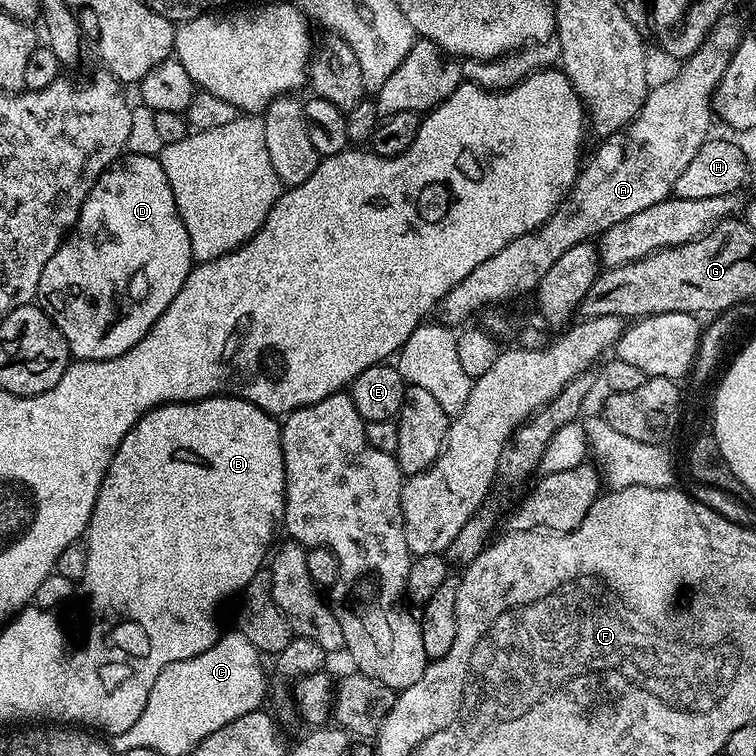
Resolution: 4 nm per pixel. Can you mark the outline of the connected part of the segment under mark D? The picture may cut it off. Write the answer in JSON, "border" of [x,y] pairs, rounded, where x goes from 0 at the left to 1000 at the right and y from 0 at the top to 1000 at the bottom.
{"border":[[[169,204],[157,214],[142,222],[130,235],[130,241],[119,251],[114,267],[108,267],[108,278],[101,290],[101,299],[86,312],[85,319],[71,331],[66,347],[61,347],[61,357],[56,357],[56,368],[50,368],[50,384],[48,385],[48,397],[50,405],[82,437],[82,447],[87,447],[87,458],[91,467],[101,476],[144,476],[156,474],[167,468],[220,415],[220,405],[230,399],[230,393],[235,390],[235,384],[241,384],[241,373],[254,361],[257,345],[254,341],[254,327],[251,325],[251,310],[246,310],[246,299],[235,283],[235,272],[230,267],[230,257],[225,251],[225,241],[220,235],[220,225],[214,225],[210,210],[205,205],[176,205]]]}

